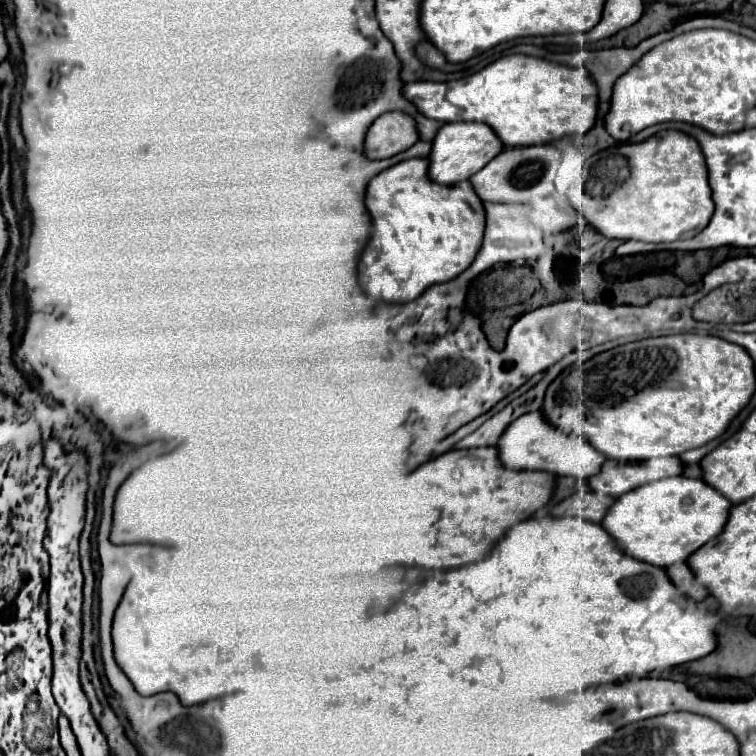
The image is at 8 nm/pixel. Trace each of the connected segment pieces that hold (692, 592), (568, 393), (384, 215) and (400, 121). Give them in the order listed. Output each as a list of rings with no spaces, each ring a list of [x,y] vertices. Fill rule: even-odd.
[[[673,563],[665,569],[667,577],[673,581],[673,585],[679,585],[679,589],[693,601],[703,601],[709,593],[703,585],[697,583],[697,579],[693,577],[691,569],[687,567],[687,563]]]
[[[681,333],[627,343],[563,369],[547,387],[541,413],[555,429],[561,429],[561,433],[585,437],[607,459],[647,461],[653,457],[681,455],[683,451],[717,439],[753,393],[755,371],[745,349],[719,337]]]
[[[407,159],[377,173],[367,185],[365,205],[371,213],[371,235],[359,261],[359,283],[371,299],[409,303],[427,287],[451,281],[463,273],[473,263],[477,249],[481,247],[485,211],[471,183],[461,181],[457,185],[437,185],[429,181],[425,159]]]
[[[399,111],[383,113],[367,129],[363,153],[367,159],[387,159],[417,143],[415,121]]]

